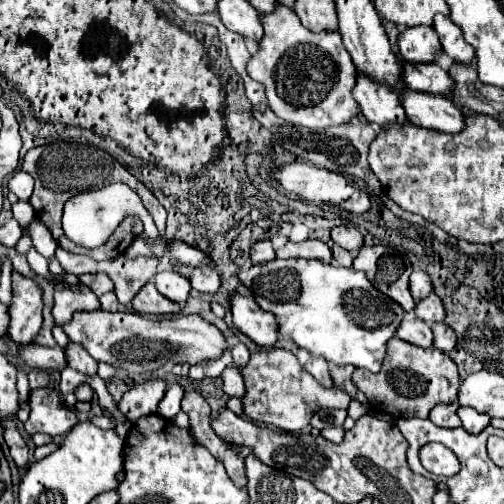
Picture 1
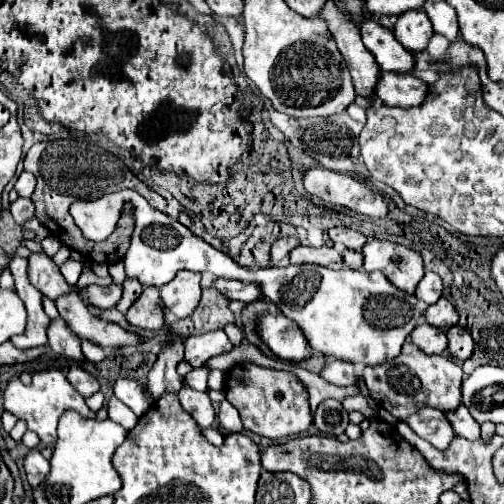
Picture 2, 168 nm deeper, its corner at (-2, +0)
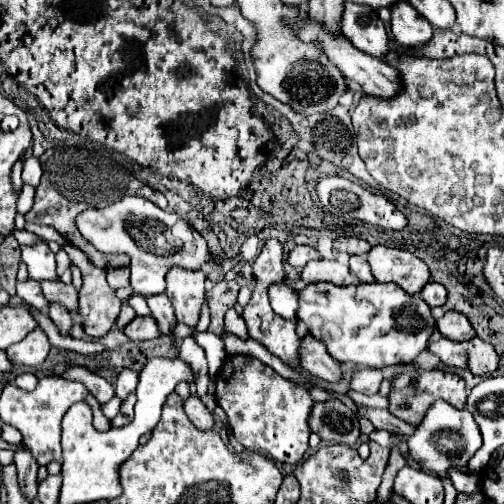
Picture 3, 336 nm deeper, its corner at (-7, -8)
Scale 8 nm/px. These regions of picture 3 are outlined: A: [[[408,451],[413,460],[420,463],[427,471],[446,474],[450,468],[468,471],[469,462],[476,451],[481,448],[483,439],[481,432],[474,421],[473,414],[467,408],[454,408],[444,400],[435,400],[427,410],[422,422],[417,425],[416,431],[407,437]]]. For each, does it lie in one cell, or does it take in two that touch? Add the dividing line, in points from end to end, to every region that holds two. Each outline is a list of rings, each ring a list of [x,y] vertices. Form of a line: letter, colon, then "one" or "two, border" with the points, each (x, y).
A: one

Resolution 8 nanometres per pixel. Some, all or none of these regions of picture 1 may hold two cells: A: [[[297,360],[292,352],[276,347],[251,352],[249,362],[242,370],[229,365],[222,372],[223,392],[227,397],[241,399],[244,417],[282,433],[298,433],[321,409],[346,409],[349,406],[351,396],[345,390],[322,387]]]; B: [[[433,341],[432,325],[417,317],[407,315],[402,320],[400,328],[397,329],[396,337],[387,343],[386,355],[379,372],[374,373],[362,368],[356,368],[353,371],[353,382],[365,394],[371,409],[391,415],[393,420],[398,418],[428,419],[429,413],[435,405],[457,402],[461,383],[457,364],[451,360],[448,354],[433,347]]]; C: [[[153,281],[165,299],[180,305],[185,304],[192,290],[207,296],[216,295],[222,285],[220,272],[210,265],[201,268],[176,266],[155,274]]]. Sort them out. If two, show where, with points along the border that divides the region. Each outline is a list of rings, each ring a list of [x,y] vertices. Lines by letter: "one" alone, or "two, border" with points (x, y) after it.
A: two, border (241, 370), (244, 383), (244, 392), (241, 398)
B: two, border (395, 337), (420, 347), (432, 347)
C: two, border (173, 269), (179, 271), (188, 279), (192, 289)

